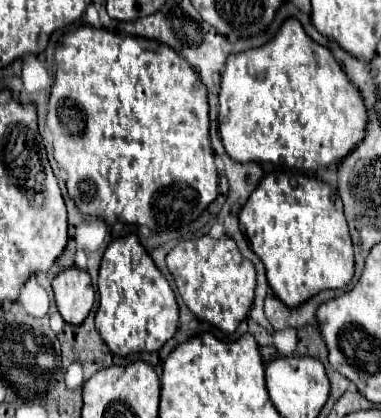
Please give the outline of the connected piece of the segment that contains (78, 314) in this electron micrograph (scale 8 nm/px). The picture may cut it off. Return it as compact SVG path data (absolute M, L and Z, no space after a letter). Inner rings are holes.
M75 266L65 268L53 278L51 286L63 320L75 326L81 324L89 314L93 306L93 296L95 296L89 272L79 270Z

